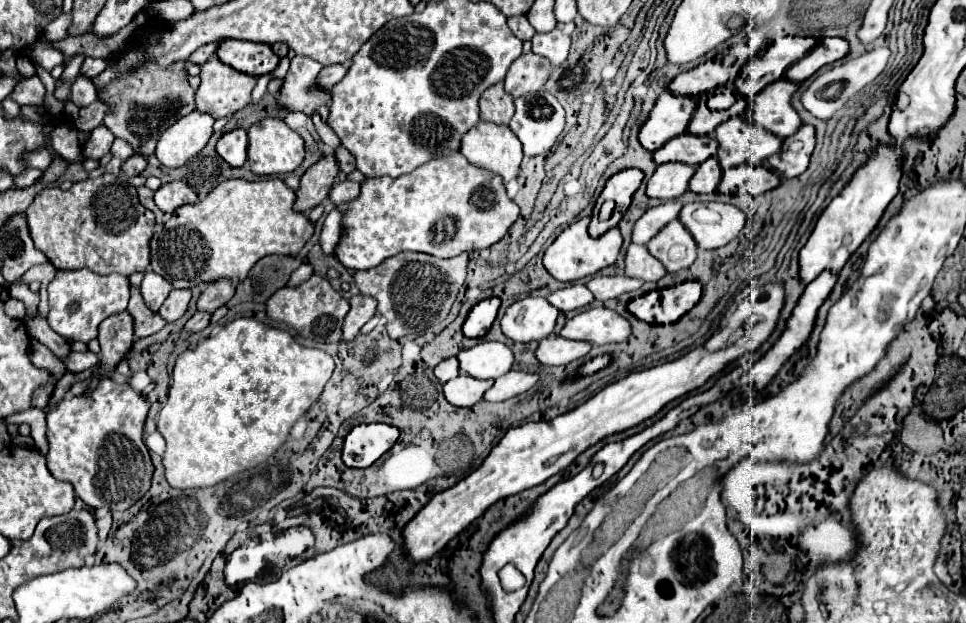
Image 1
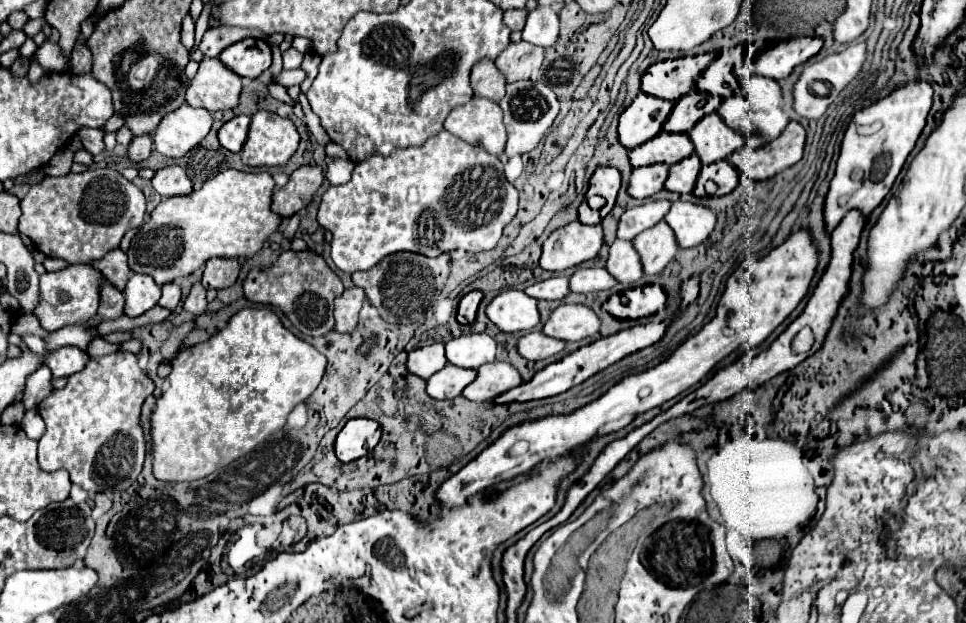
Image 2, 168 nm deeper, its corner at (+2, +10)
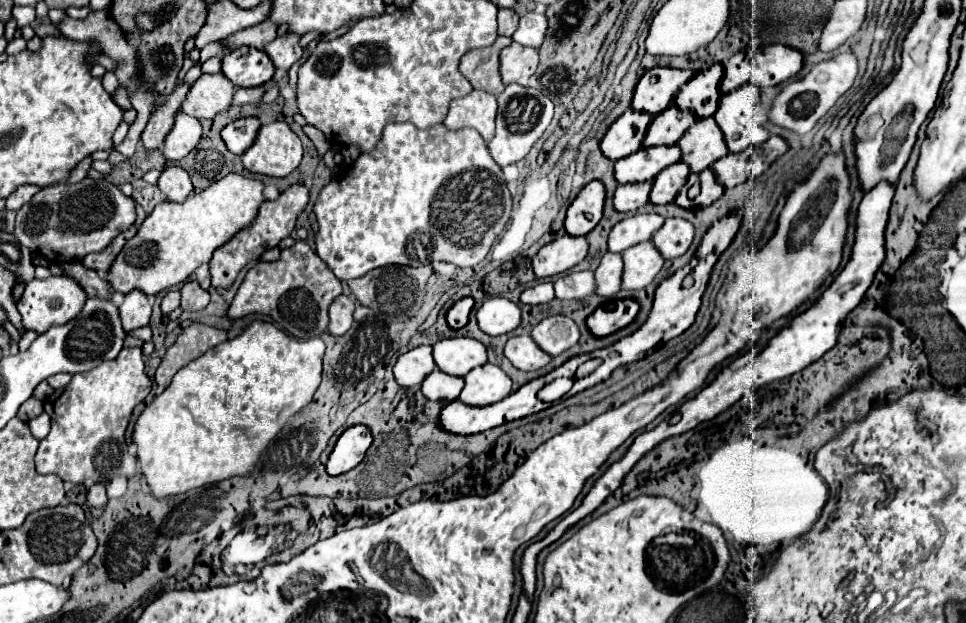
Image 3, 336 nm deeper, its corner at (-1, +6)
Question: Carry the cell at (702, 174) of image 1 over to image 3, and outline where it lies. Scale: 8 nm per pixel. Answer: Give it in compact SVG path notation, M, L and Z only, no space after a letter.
M678 161L676 165L670 165L668 169L664 169L654 179L654 187L652 187L652 193L650 193L650 203L656 203L656 205L672 203L676 199L676 195L680 193L684 181L688 179L688 175L690 175L690 169L684 161Z

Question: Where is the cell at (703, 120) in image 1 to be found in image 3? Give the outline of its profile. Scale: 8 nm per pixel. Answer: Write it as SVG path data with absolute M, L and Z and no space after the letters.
M670 105L664 113L658 113L648 127L644 147L652 145L674 145L686 133L686 129L696 121L696 117L688 109L680 109L678 105Z

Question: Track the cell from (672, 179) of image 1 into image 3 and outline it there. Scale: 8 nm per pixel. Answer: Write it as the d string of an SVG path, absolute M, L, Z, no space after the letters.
M652 181L618 185L614 193L614 209L616 211L636 211L648 203L650 191L652 191Z

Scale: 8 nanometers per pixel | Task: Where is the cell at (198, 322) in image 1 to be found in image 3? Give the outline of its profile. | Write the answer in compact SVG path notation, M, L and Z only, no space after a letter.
M188 281L182 287L182 311L202 311L210 303L210 293L198 281Z

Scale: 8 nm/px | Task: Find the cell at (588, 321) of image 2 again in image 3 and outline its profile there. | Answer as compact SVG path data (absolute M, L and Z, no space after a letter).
M552 315L542 319L532 329L532 339L538 343L540 349L556 357L580 341L580 329L570 317Z

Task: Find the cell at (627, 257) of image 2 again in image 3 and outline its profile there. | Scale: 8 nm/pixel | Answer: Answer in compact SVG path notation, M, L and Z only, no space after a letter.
M606 253L596 269L596 295L612 297L622 289L624 261L620 253Z

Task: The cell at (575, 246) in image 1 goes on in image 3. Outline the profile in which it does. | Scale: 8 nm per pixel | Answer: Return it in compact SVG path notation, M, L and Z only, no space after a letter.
M564 235L548 245L544 245L538 255L532 259L532 267L538 279L552 277L572 269L582 263L588 255L588 239L586 237L570 237Z

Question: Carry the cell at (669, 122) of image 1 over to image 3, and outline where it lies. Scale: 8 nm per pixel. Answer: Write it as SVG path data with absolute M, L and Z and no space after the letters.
M628 109L610 125L608 133L600 143L600 149L612 161L628 157L630 153L636 153L644 143L650 121L652 121L650 113Z

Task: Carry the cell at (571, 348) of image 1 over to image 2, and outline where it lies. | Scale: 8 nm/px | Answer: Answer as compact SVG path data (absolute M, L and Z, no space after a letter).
M531 331L531 333L523 335L523 337L517 341L517 351L519 351L519 355L521 355L523 359L527 359L527 361L547 359L547 357L559 353L563 347L565 347L563 341L553 339L553 337L547 337L547 335L543 335L541 331Z

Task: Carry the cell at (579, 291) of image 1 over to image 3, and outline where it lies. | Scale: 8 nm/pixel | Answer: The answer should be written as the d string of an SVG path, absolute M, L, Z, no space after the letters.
M538 283L534 287L528 287L520 295L520 303L528 303L528 305L550 303L552 299L554 299L554 287L552 287L552 283Z

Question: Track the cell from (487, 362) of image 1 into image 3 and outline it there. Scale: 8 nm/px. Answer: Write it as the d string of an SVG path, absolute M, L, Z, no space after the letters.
M468 337L442 339L434 343L432 355L440 371L448 375L460 375L460 377L464 377L470 369L488 363L486 345Z

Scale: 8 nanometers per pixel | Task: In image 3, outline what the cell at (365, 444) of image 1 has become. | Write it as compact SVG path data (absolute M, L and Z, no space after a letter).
M366 425L348 427L340 435L334 451L330 453L330 459L326 463L326 471L330 475L340 475L340 473L350 471L352 467L356 467L364 459L370 445L372 445L372 433Z

